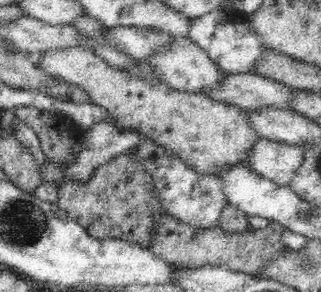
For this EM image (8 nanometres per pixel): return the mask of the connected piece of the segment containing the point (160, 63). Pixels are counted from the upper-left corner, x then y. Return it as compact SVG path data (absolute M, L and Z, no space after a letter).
M168 33L168 35L172 37L170 48L164 50L164 53L153 55L144 61L154 66L154 69L160 73L160 80L174 90L187 92L188 94L204 95L208 94L212 88L216 88L222 82L224 71L218 68L204 49L192 42L189 37L173 36L171 33Z

